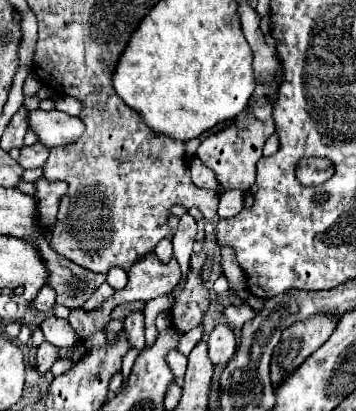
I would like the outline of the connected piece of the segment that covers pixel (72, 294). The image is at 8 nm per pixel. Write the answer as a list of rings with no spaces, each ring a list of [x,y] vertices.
[[[36,238],[32,242],[36,250],[40,250],[40,258],[48,268],[48,278],[44,284],[56,290],[56,304],[80,308],[94,294],[94,290],[106,282],[104,274],[96,274],[74,262],[68,262],[64,256],[54,252],[44,238]]]

